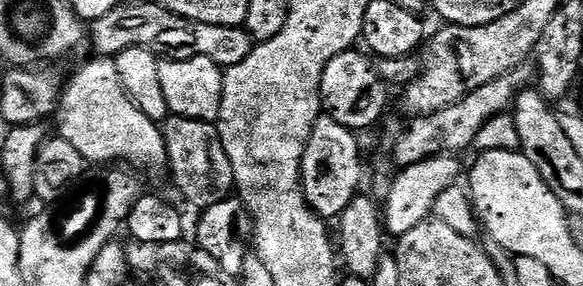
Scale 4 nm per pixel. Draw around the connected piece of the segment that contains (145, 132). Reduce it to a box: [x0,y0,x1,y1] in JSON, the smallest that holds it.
[58,56,168,175]

